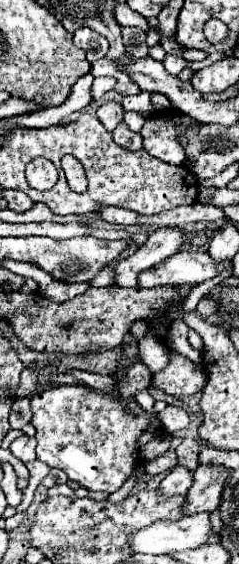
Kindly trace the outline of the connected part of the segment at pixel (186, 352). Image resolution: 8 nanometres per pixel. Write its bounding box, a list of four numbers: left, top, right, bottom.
[167,319,203,364]

